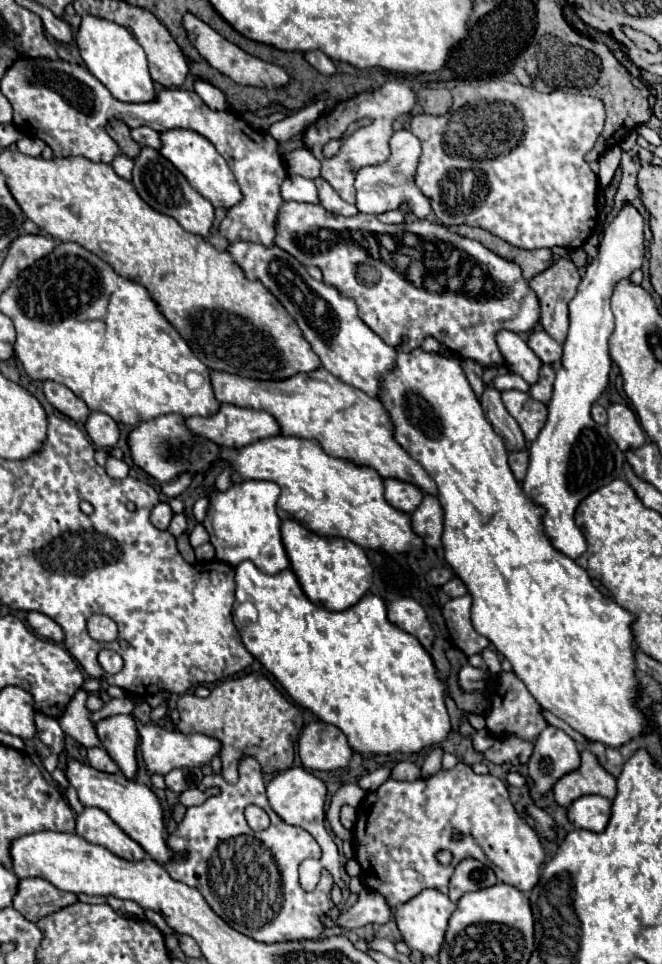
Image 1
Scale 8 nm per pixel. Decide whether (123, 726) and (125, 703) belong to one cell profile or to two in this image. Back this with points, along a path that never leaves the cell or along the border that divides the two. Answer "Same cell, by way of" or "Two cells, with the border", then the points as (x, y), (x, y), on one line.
Two cells, with the border (95, 725), (97, 725), (101, 720), (105, 720), (105, 718), (110, 718), (114, 715), (131, 715)

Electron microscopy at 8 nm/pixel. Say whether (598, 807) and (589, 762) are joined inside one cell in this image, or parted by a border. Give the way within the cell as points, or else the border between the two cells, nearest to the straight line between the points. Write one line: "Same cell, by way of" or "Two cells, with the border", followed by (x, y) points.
Two cells, with the border (568, 809), (571, 807), (571, 804), (573, 804), (575, 800), (581, 798), (581, 796), (601, 795), (612, 801)

